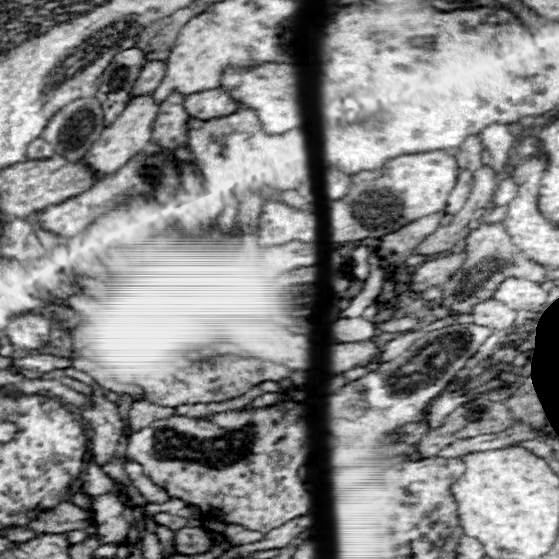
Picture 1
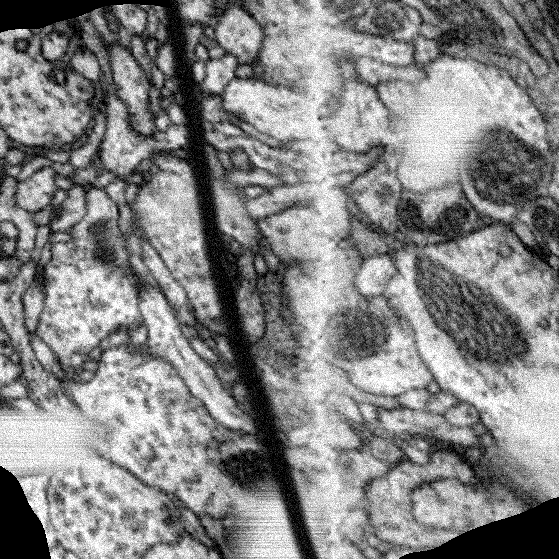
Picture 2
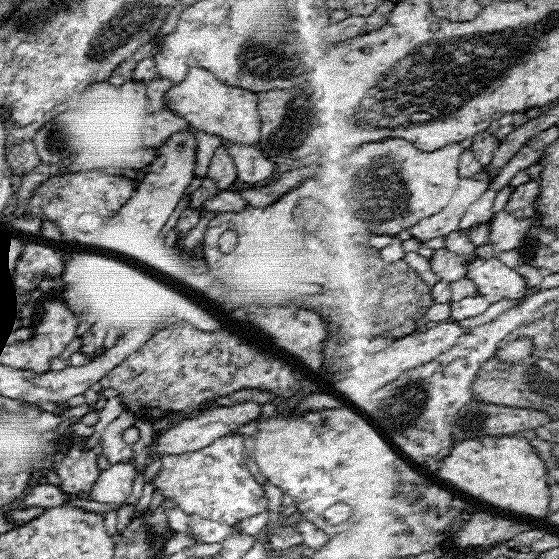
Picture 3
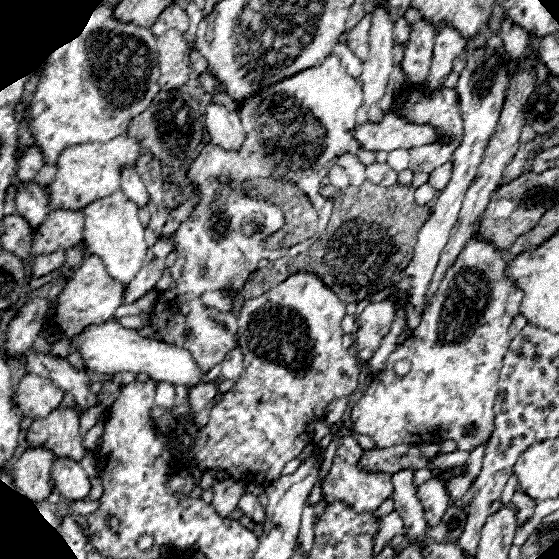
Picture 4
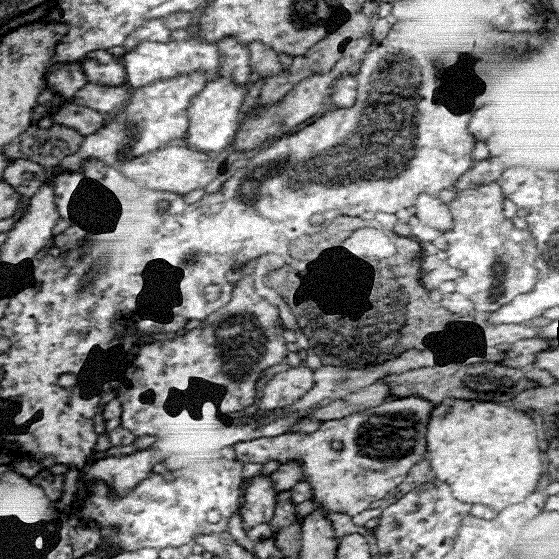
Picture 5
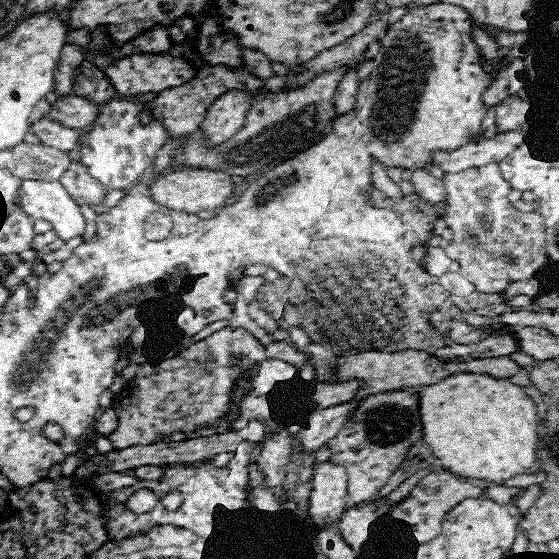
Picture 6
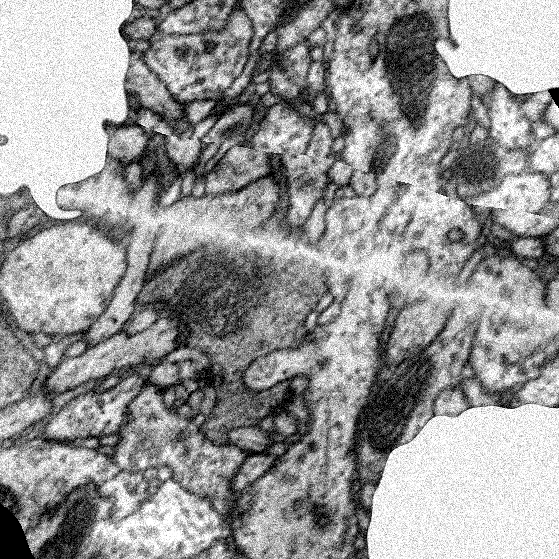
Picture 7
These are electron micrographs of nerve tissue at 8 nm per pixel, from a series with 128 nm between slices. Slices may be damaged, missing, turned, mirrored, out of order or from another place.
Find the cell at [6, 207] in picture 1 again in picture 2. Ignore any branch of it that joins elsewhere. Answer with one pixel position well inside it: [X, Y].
[293, 56]

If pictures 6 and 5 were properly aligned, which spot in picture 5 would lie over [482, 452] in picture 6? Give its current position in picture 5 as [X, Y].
[477, 468]

